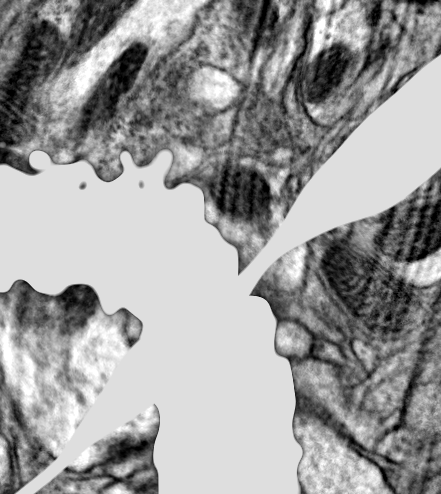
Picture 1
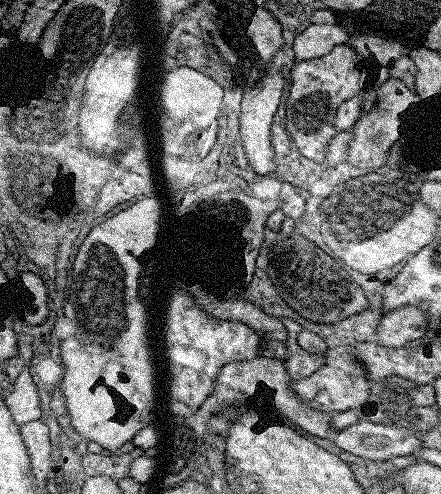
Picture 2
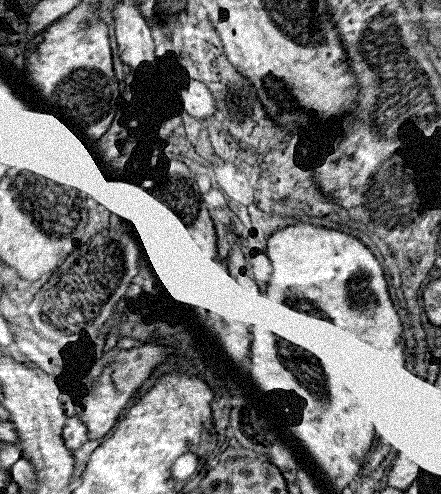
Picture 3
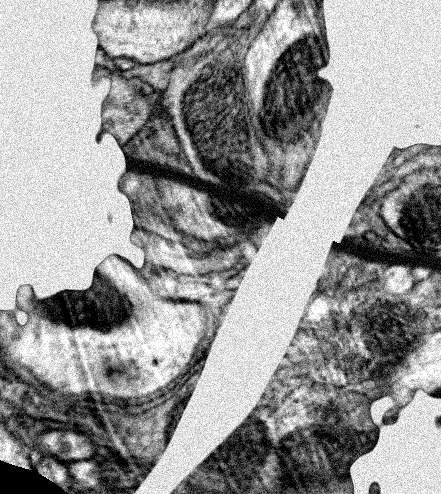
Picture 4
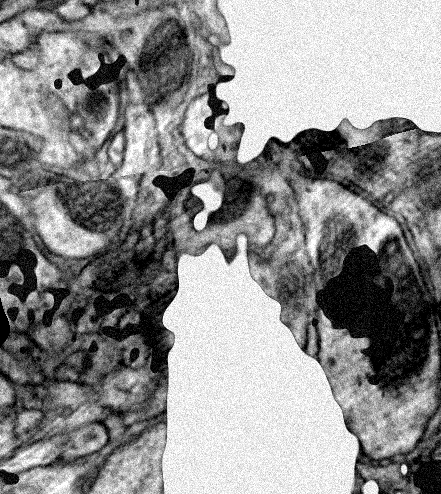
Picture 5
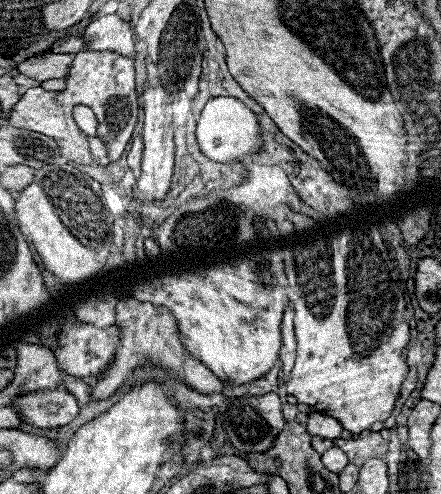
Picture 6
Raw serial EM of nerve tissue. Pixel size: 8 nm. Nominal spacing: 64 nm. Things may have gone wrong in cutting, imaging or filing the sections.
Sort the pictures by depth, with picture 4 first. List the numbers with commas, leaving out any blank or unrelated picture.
4, 3, 1, 2, 6, 5

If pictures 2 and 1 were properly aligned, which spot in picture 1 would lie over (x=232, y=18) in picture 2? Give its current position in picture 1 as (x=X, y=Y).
(x=245, y=13)

